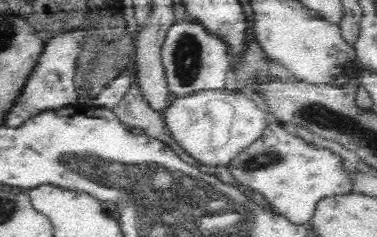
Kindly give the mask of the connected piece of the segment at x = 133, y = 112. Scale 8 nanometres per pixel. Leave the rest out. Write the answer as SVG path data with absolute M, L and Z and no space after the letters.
M139 83L130 87L126 96L116 105L113 112L127 128L140 128L144 130L144 135L157 138L170 145L174 152L178 154L178 157L182 158L185 162L196 166L198 170L212 174L220 179L220 170L224 170L222 167L200 164L198 160L192 158L192 156L174 140L174 137L172 137L168 129L166 129L163 114L154 112L152 108L148 106L148 103L142 99Z

